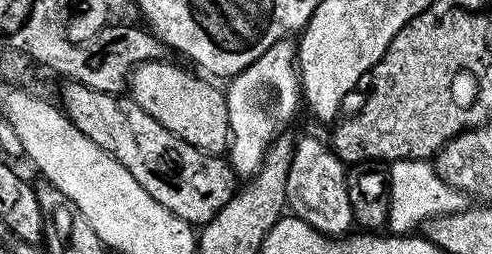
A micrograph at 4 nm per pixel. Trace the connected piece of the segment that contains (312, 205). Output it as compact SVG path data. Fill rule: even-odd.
M309 135L294 142L291 166L287 173L285 199L290 212L315 227L325 236L341 237L354 226L346 166L332 150L315 137Z

